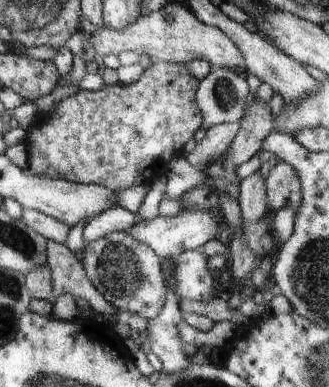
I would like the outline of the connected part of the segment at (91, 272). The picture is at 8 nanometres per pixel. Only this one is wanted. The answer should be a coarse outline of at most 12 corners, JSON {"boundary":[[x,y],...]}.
{"boundary":[[121,231],[86,241],[87,278],[119,312],[161,312],[160,258]]}

